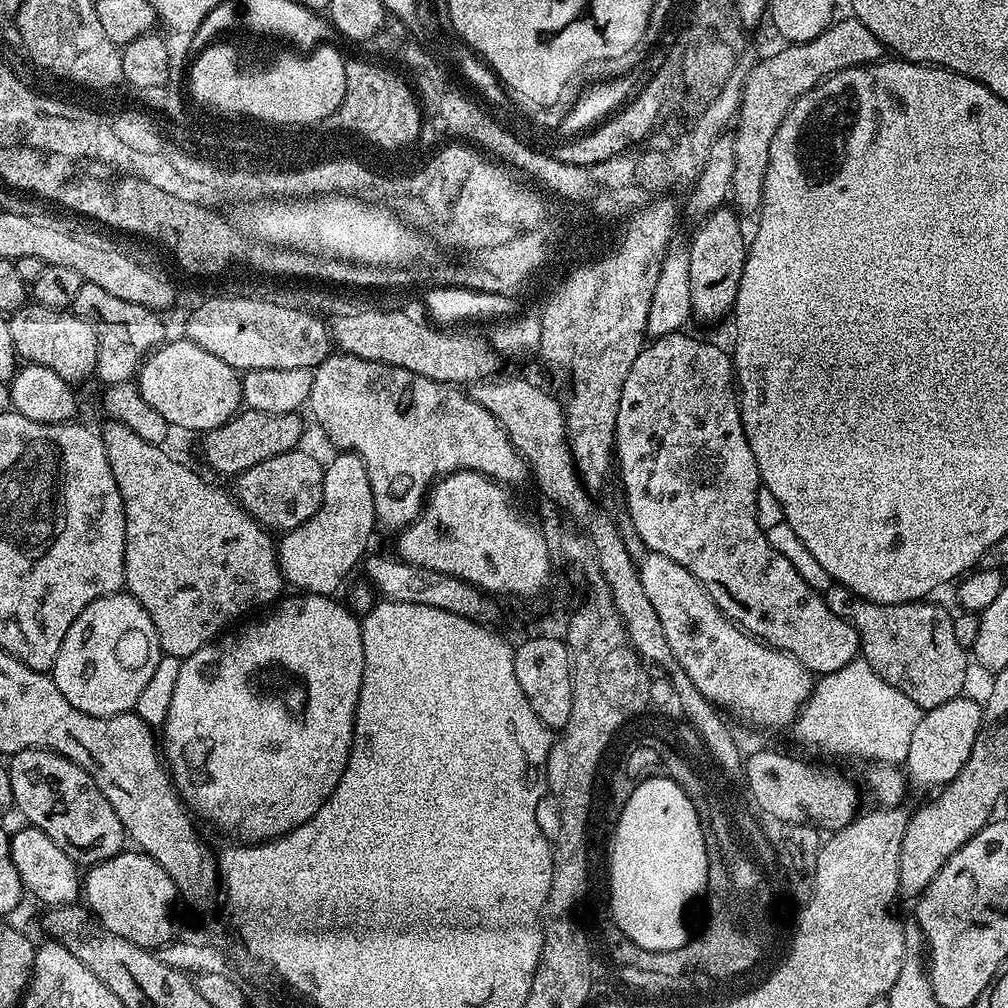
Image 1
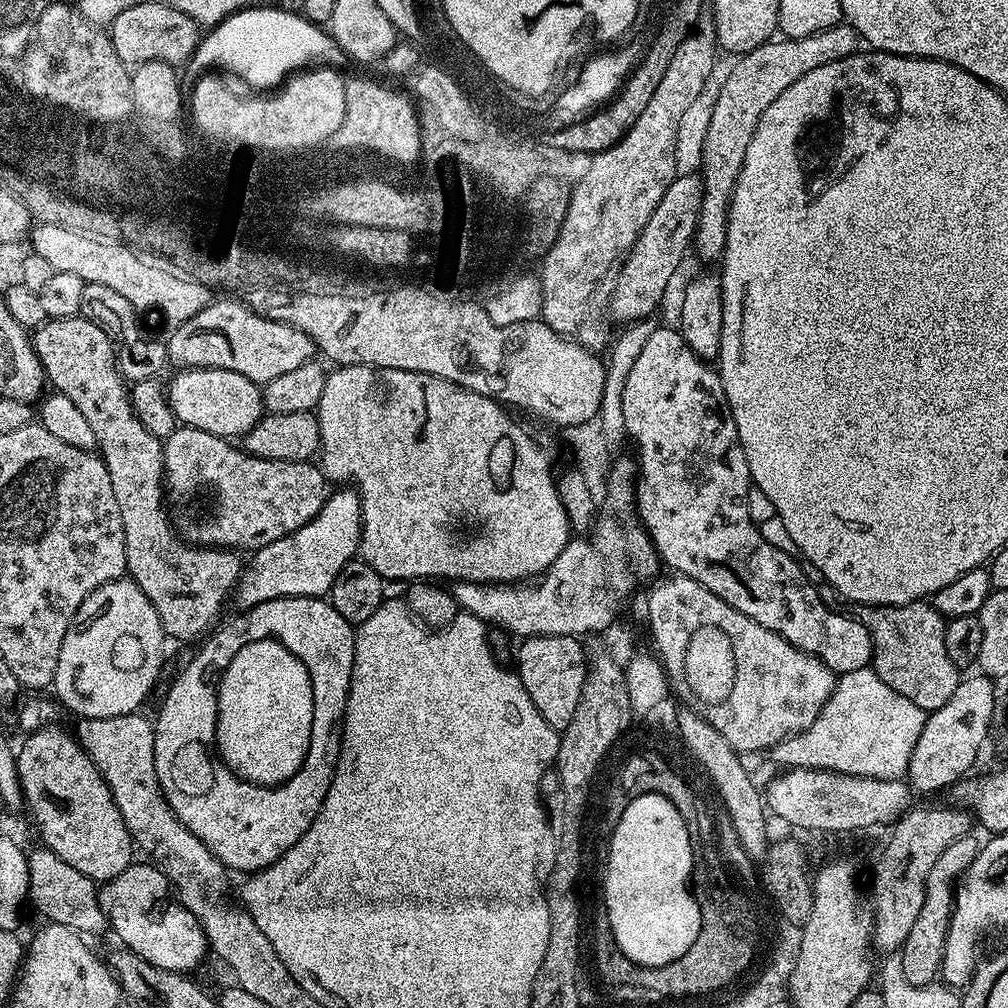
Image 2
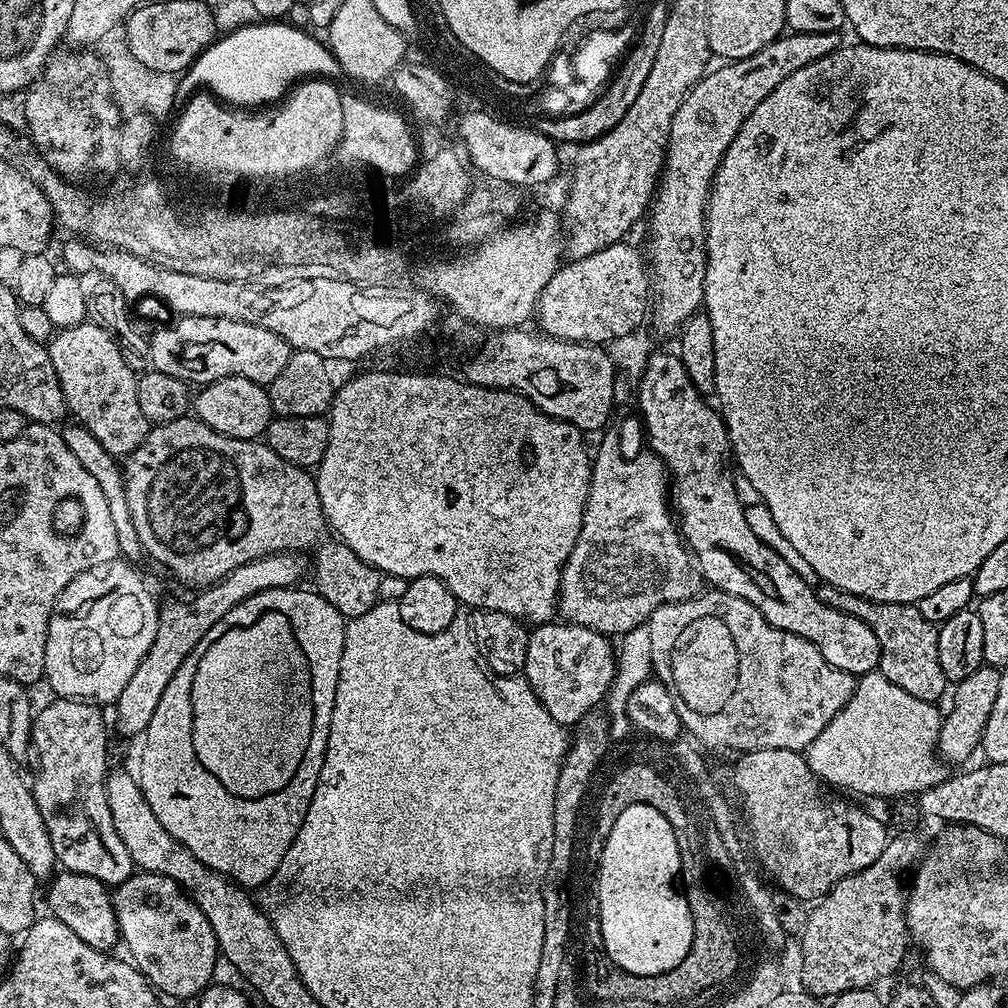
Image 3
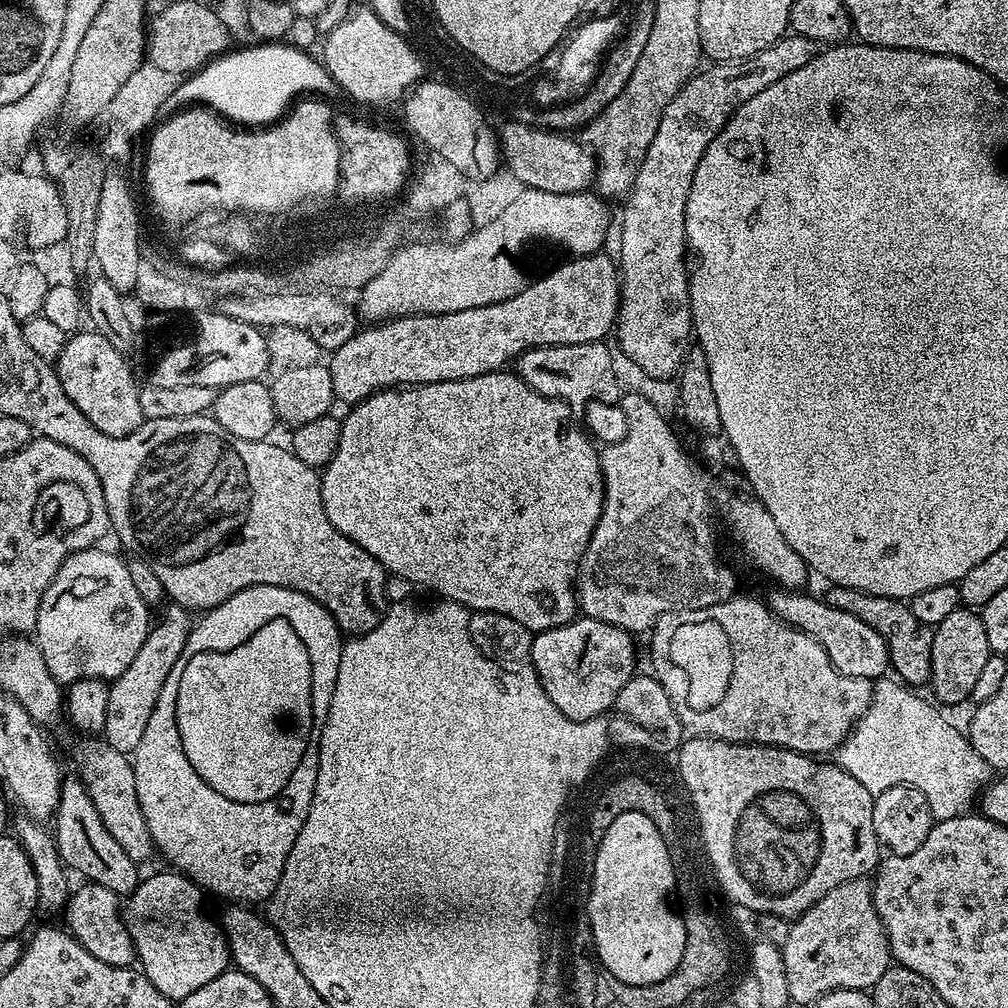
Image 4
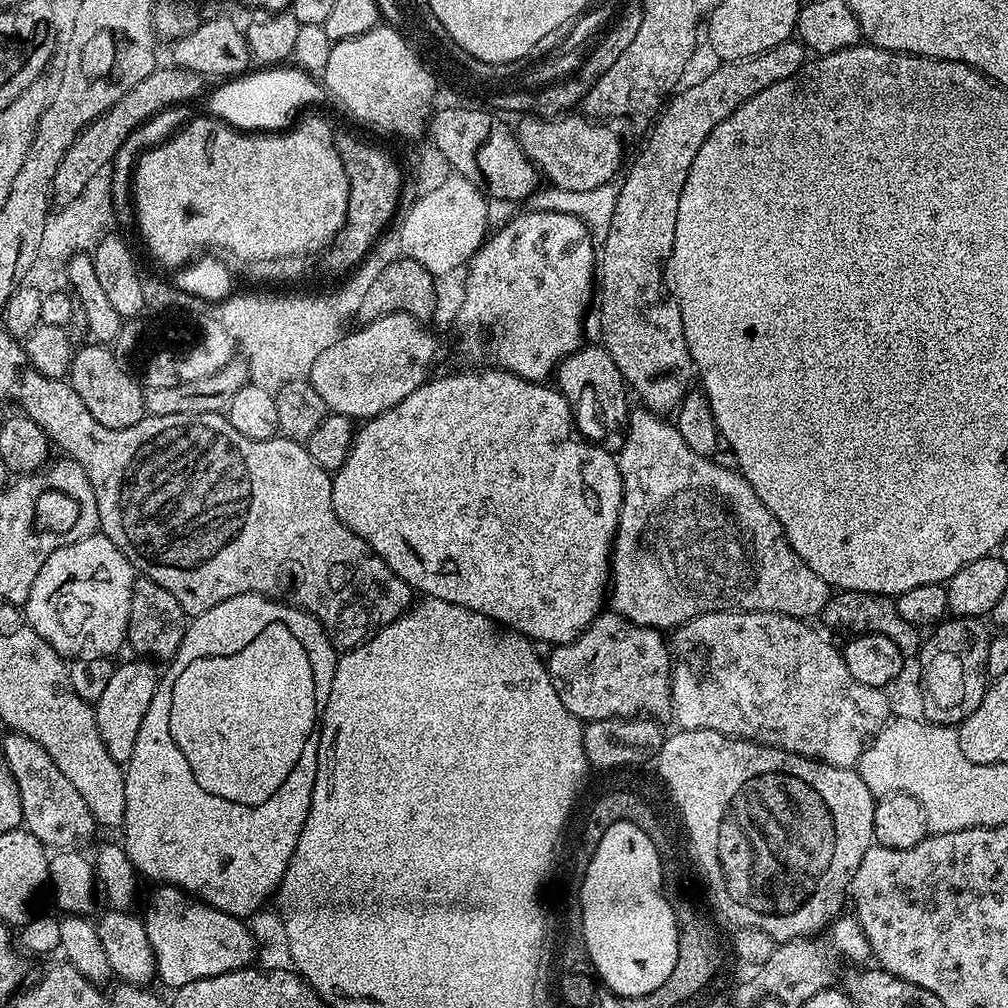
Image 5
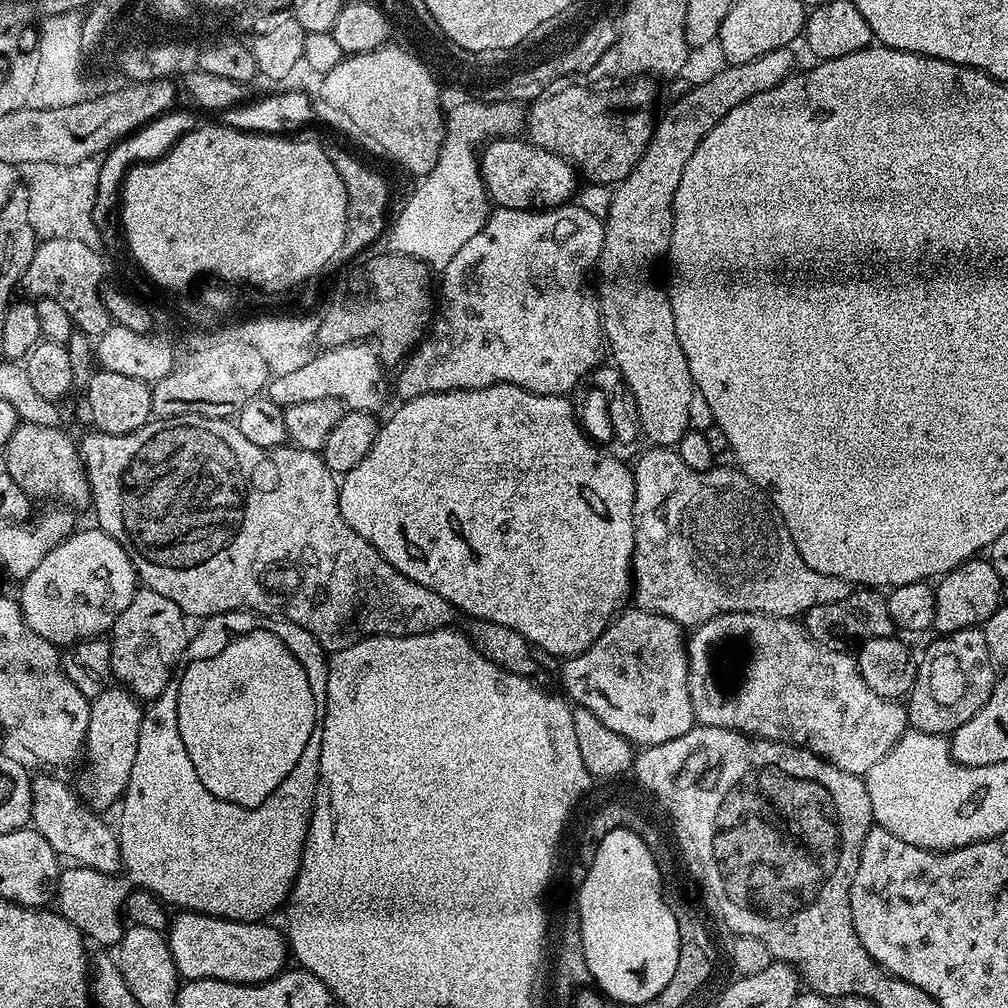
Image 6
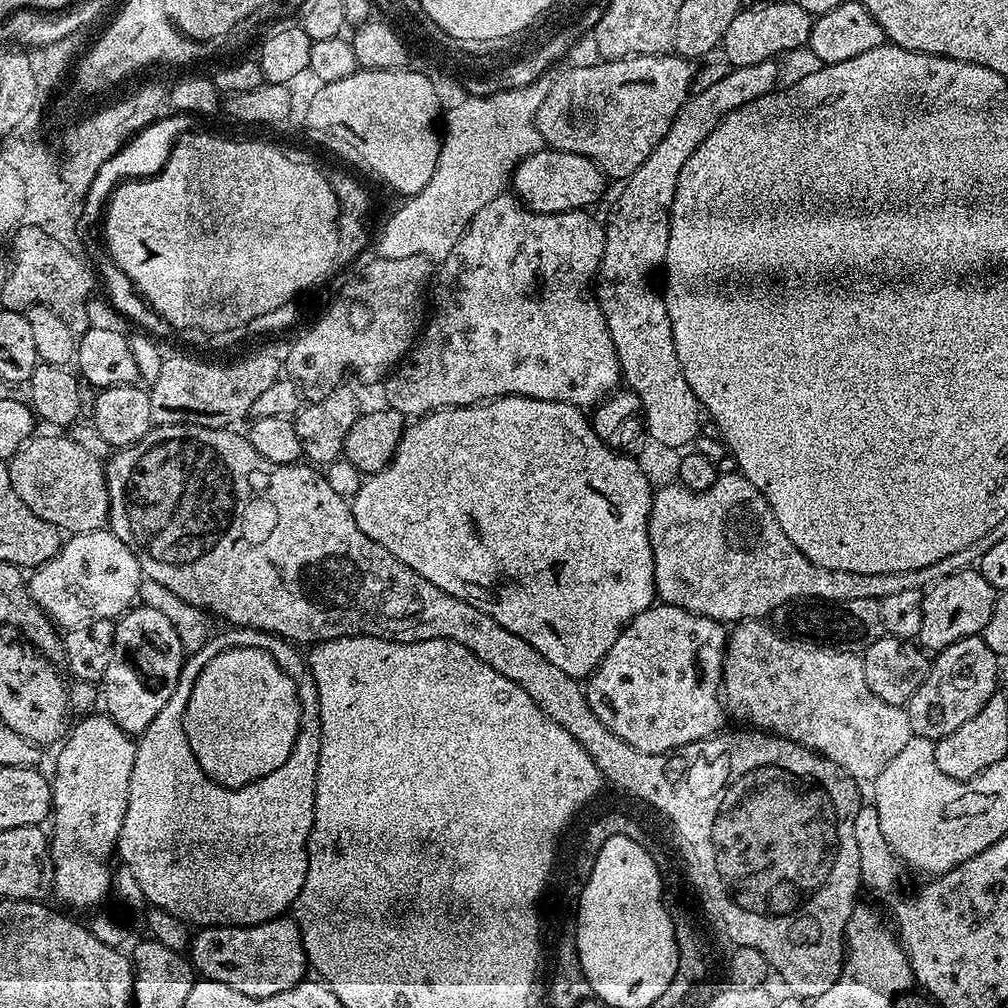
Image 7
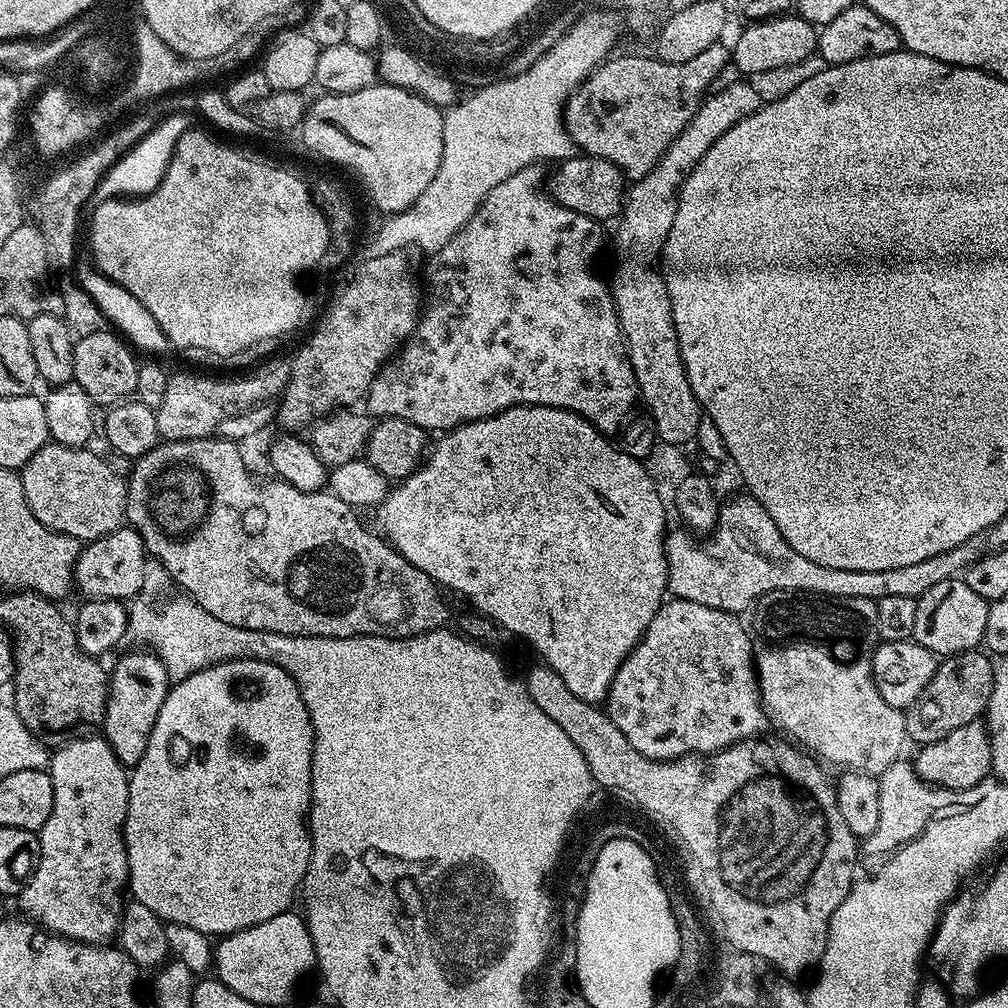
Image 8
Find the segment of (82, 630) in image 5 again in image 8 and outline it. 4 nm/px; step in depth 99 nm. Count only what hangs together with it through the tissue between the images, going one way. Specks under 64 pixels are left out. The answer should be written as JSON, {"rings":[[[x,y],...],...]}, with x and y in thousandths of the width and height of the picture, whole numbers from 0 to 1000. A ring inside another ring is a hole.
{"rings":[[[120,522],[108,532],[84,539],[75,556],[74,582],[79,583],[80,592],[89,595],[126,596],[139,586],[145,570],[143,564],[145,549],[141,534],[129,522]]]}

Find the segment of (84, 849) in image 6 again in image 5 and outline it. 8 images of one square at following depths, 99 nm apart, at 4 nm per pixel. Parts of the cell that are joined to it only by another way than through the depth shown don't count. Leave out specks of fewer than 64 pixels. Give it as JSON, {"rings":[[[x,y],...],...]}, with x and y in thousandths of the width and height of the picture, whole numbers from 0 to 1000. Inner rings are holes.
{"rings":[[[9,725],[7,729],[2,748],[10,760],[10,768],[14,768],[14,776],[18,776],[23,820],[52,843],[66,842],[69,837],[67,833],[89,832],[97,824],[95,813],[89,808],[89,800],[81,796],[81,788],[77,788],[65,768],[54,760],[54,752],[50,752],[50,748],[46,748],[38,736],[23,730],[21,726]]]}

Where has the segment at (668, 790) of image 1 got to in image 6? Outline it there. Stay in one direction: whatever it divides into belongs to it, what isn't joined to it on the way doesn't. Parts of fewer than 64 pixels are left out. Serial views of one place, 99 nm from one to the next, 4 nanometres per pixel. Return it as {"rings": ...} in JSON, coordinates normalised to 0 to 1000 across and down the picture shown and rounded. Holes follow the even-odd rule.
{"rings":[[[623,825],[607,826],[607,830],[599,835],[599,841],[593,842],[590,859],[585,859],[583,877],[579,877],[577,882],[577,935],[583,937],[585,964],[593,969],[594,976],[599,976],[599,981],[607,984],[608,990],[614,991],[634,991],[646,990],[647,984],[652,984],[655,976],[659,976],[665,967],[665,958],[671,952],[671,934],[675,931],[673,915],[670,914],[669,907],[663,901],[656,877],[649,873],[649,856],[643,844],[639,846],[639,838],[633,838],[630,830],[624,831]]]}

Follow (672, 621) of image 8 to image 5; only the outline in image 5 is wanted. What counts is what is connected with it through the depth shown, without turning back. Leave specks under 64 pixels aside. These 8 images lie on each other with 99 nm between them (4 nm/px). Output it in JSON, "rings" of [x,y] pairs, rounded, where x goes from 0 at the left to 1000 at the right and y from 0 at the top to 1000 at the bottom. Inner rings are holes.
{"rings":[[[606,605],[596,606],[569,637],[553,639],[542,651],[546,677],[558,692],[558,700],[577,716],[615,711],[662,711],[667,704],[667,653],[665,639],[650,623],[638,623]]]}

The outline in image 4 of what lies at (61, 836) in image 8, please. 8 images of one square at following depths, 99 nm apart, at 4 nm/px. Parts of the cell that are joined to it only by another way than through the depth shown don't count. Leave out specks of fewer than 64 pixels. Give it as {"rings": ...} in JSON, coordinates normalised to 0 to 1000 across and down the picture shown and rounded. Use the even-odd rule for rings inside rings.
{"rings":[[[170,597],[164,598],[162,603],[159,616],[148,622],[141,645],[133,649],[133,657],[129,657],[129,661],[125,661],[125,665],[121,665],[121,669],[107,679],[105,720],[101,732],[113,740],[113,744],[124,748],[134,747],[137,736],[141,736],[145,716],[149,716],[149,708],[153,708],[153,696],[157,696],[157,688],[161,688],[161,681],[165,681],[165,673],[169,673],[169,665],[173,665],[190,627],[192,615],[187,612],[189,611],[188,604]]]}

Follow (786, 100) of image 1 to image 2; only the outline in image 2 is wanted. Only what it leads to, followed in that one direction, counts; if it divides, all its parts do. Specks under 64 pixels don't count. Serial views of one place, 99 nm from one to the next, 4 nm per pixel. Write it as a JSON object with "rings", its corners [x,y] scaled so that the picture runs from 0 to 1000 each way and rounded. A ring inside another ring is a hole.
{"rings":[[[834,22],[800,38],[767,38],[731,59],[734,61],[719,77],[718,88],[706,103],[706,120],[698,135],[698,195],[694,201],[694,218],[690,221],[688,235],[688,250],[696,257],[713,259],[718,253],[722,204],[726,201],[726,189],[740,157],[740,145],[744,145],[744,137],[748,137],[752,117],[756,117],[764,101],[768,101],[780,85],[792,81],[796,73],[804,73],[808,65],[819,65],[819,62],[844,56],[854,44],[849,31],[841,23]]]}

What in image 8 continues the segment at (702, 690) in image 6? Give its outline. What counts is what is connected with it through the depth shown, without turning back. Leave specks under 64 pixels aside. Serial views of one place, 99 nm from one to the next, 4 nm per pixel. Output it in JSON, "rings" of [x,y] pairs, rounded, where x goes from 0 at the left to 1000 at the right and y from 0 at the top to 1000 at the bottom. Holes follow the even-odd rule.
{"rings":[[[808,639],[758,642],[762,643],[755,647],[753,644],[748,651],[750,673],[754,677],[754,693],[763,711],[769,717],[771,714],[791,739],[797,740],[814,755],[822,754],[825,758],[834,758],[834,763],[857,766],[866,772],[874,770],[887,755],[894,753],[896,746],[893,745],[901,734],[897,706],[883,700],[883,696],[871,688],[871,681],[867,681],[865,672],[865,661],[860,654],[836,659],[821,648],[824,646]]]}

